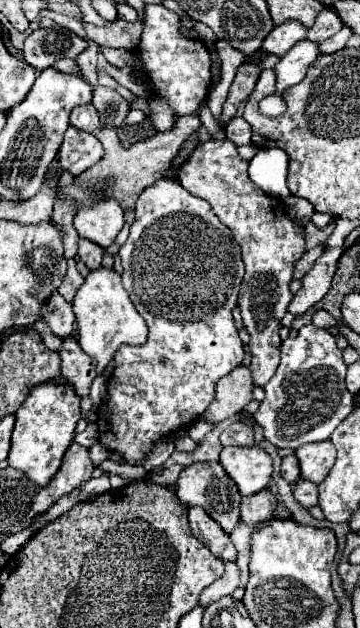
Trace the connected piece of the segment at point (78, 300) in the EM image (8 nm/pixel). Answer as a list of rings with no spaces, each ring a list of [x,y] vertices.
[[[96,269],[84,279],[84,285],[78,289],[74,297],[74,313],[78,323],[78,343],[82,349],[98,361],[98,375],[112,361],[114,353],[120,345],[144,345],[148,341],[148,327],[140,313],[134,309],[128,291],[120,281],[120,273],[114,269]]]

